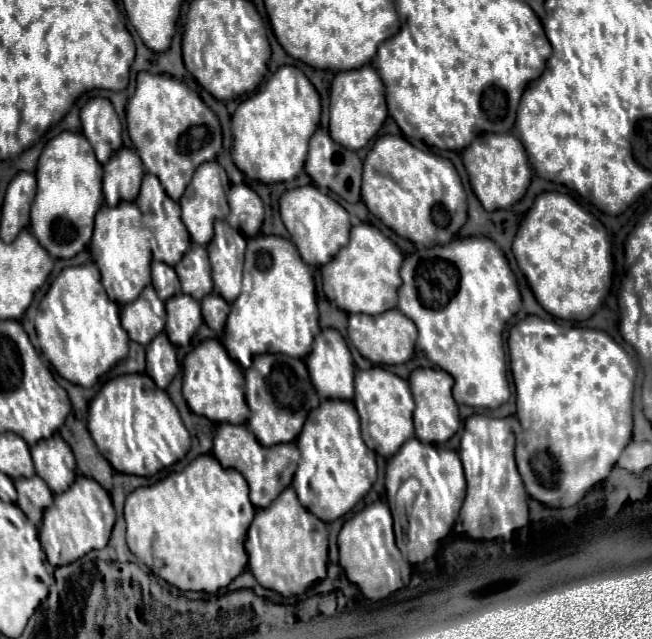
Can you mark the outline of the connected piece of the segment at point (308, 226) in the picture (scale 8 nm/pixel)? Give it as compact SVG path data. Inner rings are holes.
M305 185L285 191L279 201L279 213L301 259L307 265L321 267L329 263L343 245L347 245L349 229L351 229L349 213L335 199L321 193L315 185Z

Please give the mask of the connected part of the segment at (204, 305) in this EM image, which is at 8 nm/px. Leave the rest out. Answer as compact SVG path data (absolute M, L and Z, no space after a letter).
M207 295L201 299L201 313L205 323L215 331L221 333L225 329L225 321L229 315L229 303L221 295Z

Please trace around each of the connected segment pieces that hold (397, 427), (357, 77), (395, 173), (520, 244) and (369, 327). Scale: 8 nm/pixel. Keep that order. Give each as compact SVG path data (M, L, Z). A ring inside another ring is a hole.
M371 367L355 373L355 399L357 413L361 417L361 435L369 449L381 457L391 457L407 439L413 437L413 411L409 383L383 367Z
M363 65L359 69L351 71L339 71L331 83L331 105L329 105L329 133L335 143L347 147L347 149L361 149L365 147L381 129L385 117L387 117L387 103L383 93L383 81L379 79L379 73L371 65Z
M393 135L379 137L367 153L361 199L397 235L427 247L433 241L439 245L449 243L467 219L467 197L453 163Z
M557 191L537 195L515 235L513 253L539 305L559 319L589 319L611 286L613 260L609 233L569 195Z
M391 309L381 315L349 315L349 339L357 351L375 365L399 365L413 357L417 329L399 309Z

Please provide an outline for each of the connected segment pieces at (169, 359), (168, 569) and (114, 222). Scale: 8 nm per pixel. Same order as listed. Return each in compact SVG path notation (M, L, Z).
M159 333L147 345L147 375L151 375L157 387L165 389L177 371L179 371L179 363L177 363L175 347L171 345L165 333Z
M207 453L199 455L183 471L127 495L127 545L139 561L169 585L183 591L216 594L247 565L245 539L253 515L255 507L249 501L249 485L243 475L221 467Z
M119 203L117 207L103 205L95 215L91 255L101 271L101 283L109 299L119 305L137 299L143 287L151 283L151 247L141 217L143 215L135 203Z

